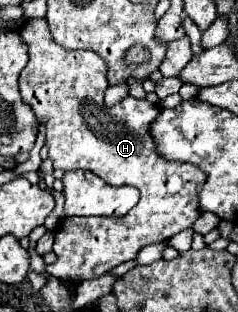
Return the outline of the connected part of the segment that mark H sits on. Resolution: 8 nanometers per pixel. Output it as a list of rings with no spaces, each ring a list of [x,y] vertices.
[[[31,18],[19,30],[21,40],[29,48],[29,64],[23,70],[19,80],[21,98],[29,104],[41,124],[45,124],[45,146],[49,148],[49,158],[53,160],[53,168],[59,170],[91,170],[107,184],[131,184],[141,192],[139,202],[131,212],[121,218],[115,216],[67,216],[55,230],[53,252],[57,254],[57,262],[47,266],[47,272],[55,278],[63,278],[69,282],[93,280],[111,268],[119,266],[125,260],[133,260],[143,246],[163,242],[165,238],[175,236],[177,232],[191,228],[199,218],[197,194],[203,188],[207,176],[191,164],[183,162],[167,162],[155,150],[153,138],[149,134],[149,122],[153,122],[159,114],[159,108],[147,100],[137,100],[127,96],[119,104],[107,108],[103,104],[103,92],[107,90],[107,62],[99,58],[99,54],[89,50],[63,50],[51,38],[47,30],[47,20]]]

